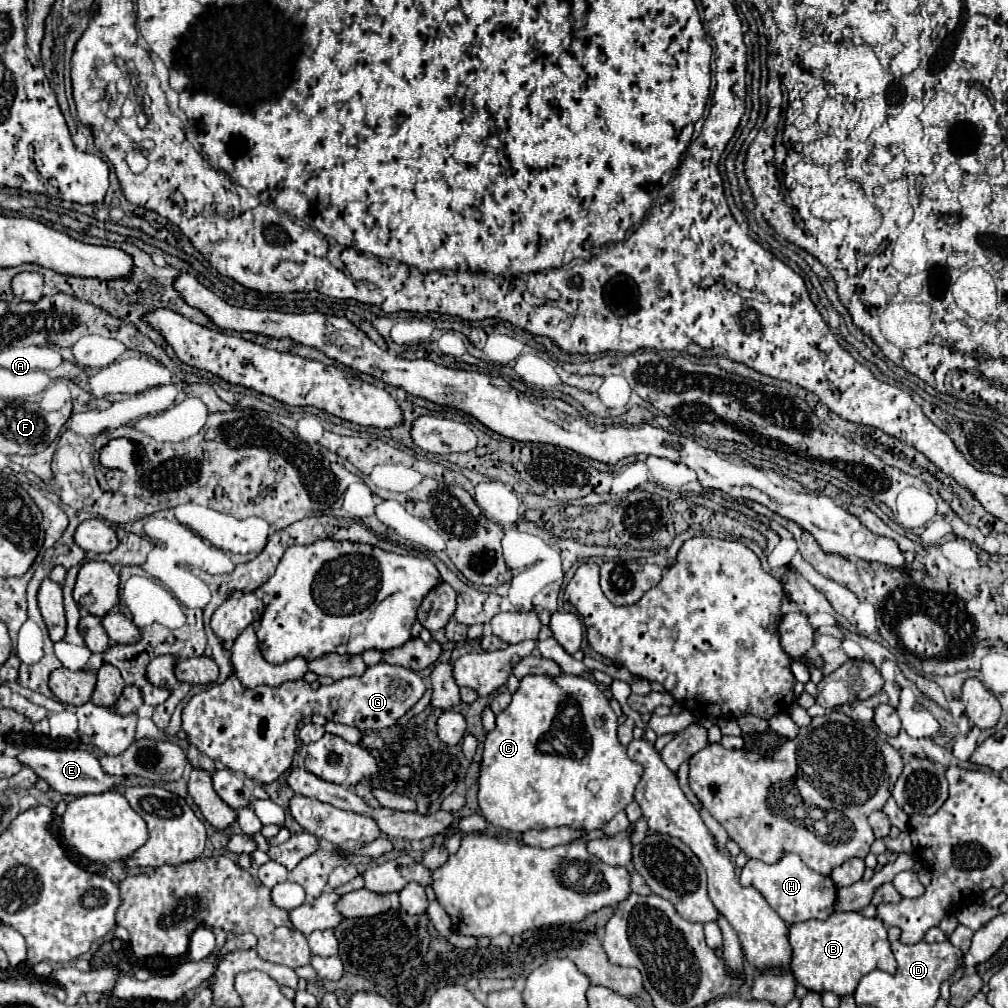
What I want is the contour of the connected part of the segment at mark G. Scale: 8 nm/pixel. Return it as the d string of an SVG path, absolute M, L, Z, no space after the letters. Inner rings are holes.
M386 662L366 668L360 678L342 678L330 686L320 686L318 690L312 690L306 680L286 682L276 688L256 686L250 690L232 674L224 684L214 684L192 696L182 712L182 730L186 732L188 742L216 764L258 784L270 784L292 764L300 720L312 714L322 714L332 720L338 714L338 722L356 726L360 732L382 730L396 724L422 694L424 684L416 672Z

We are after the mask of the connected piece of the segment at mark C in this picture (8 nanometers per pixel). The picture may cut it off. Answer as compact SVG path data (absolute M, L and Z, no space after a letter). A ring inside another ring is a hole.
M524 676L512 702L496 716L496 728L486 732L480 762L478 806L482 816L504 830L524 834L528 830L546 830L572 826L596 830L612 820L634 800L634 788L644 774L644 766L628 758L626 746L618 742L618 716L596 682L584 676ZM588 782L598 782L598 794L590 794Z

